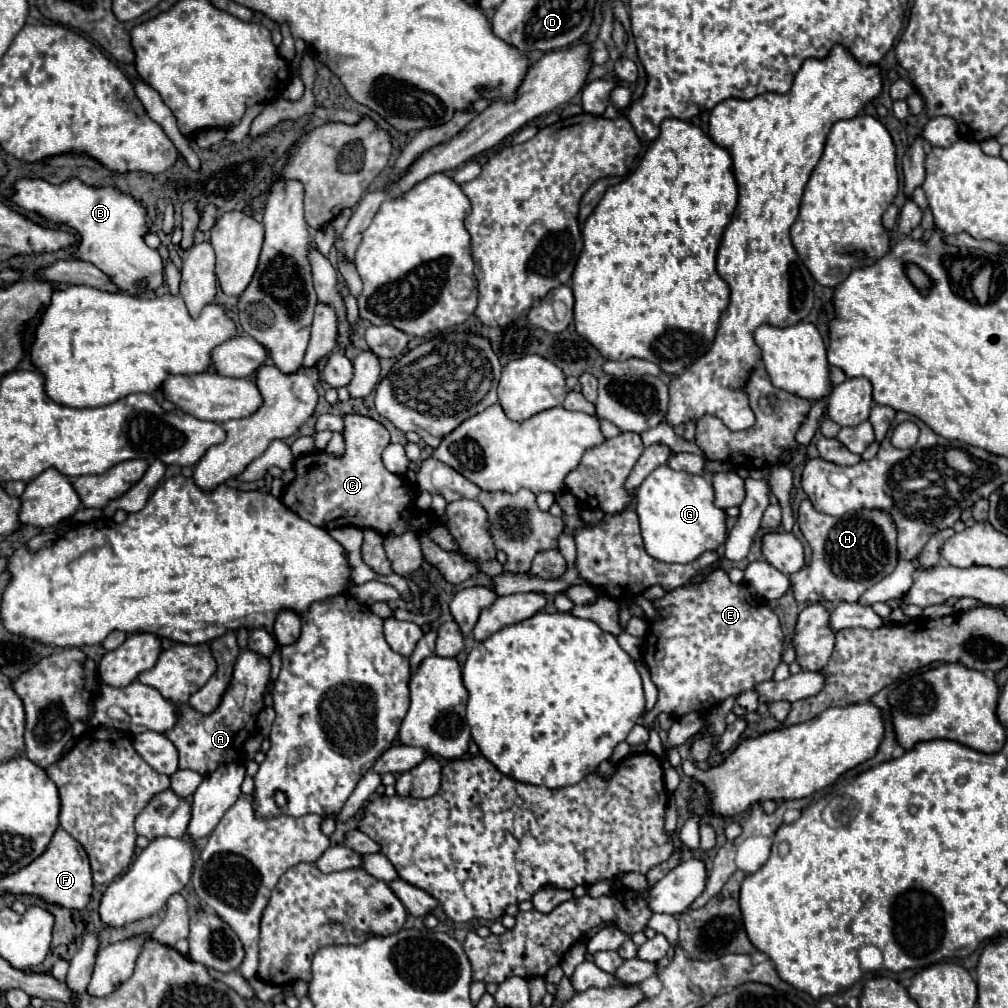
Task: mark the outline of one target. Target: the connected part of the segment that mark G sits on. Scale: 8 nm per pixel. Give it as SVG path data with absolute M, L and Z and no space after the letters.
M657 467L637 489L635 511L641 523L645 549L665 563L691 563L705 551L719 549L727 539L725 511L713 503L713 483L703 475Z

